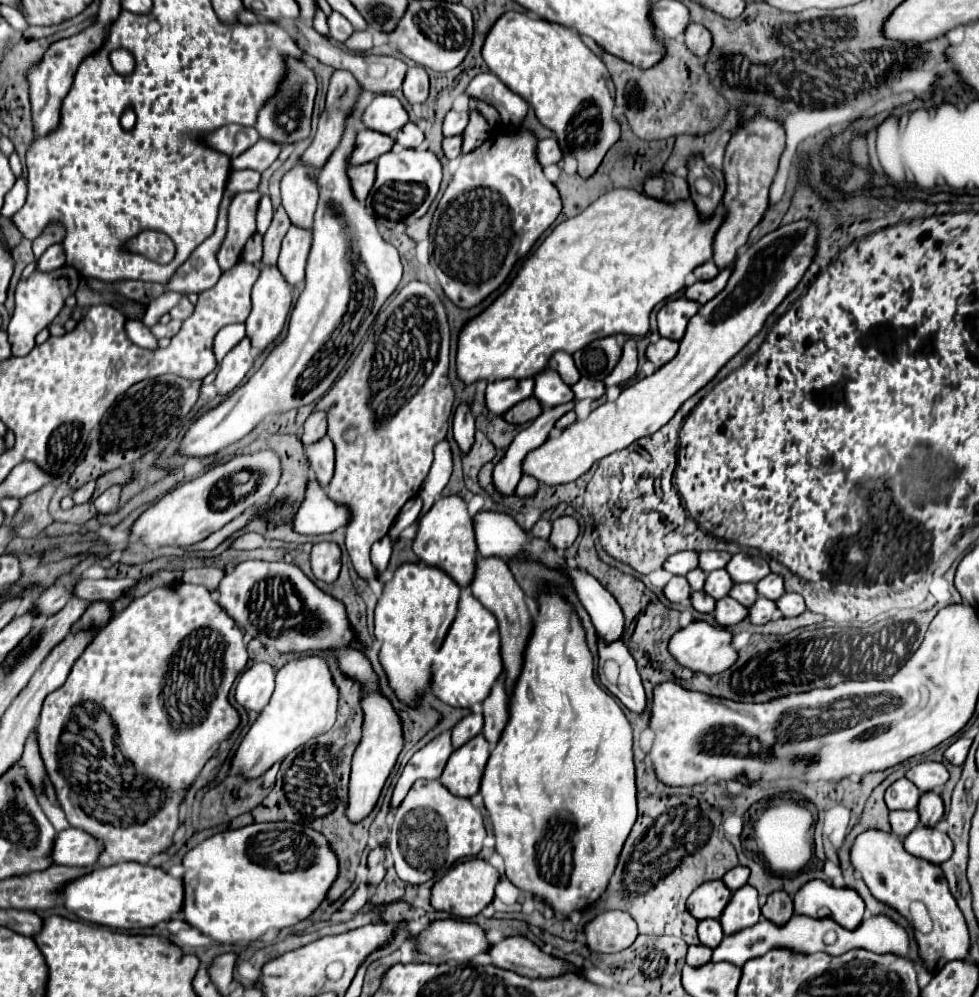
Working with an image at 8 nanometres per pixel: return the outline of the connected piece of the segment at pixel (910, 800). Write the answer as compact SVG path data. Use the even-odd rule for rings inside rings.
M897 779L887 791L885 791L885 803L893 809L915 809L919 803L921 791L909 781L909 779Z

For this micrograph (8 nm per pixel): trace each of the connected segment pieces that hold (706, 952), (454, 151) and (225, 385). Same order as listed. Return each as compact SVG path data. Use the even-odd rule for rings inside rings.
M691 945L687 953L687 963L691 967L701 967L711 961L711 949L705 945Z
M445 137L443 139L443 151L447 155L447 159L457 159L461 155L461 145L463 145L463 137Z
M249 337L241 339L221 361L219 373L217 373L217 389L221 395L231 393L237 385L241 385L243 377L247 375L247 371L253 367L255 361L253 347L249 345Z

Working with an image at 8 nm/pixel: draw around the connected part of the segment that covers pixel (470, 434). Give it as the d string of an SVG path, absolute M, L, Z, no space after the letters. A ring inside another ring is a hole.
M459 405L453 419L453 435L463 455L467 455L475 443L475 417L469 405Z

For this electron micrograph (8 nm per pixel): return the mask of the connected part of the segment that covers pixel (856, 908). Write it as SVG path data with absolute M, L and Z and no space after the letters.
M821 879L805 883L795 893L793 901L795 913L809 917L831 917L845 929L855 929L861 923L865 911L865 903L855 889L833 887Z

